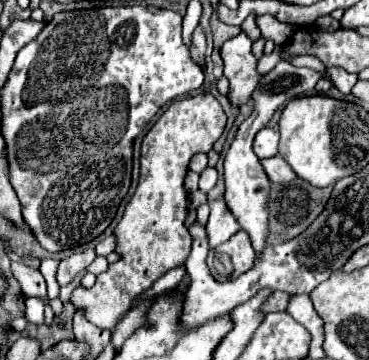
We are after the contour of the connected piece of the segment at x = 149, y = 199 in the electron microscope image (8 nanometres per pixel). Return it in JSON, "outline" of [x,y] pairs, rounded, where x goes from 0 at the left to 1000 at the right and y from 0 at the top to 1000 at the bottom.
{"outline":[[[539,261],[512,278],[469,283],[415,344],[382,400],[382,494],[350,556],[328,617],[312,628],[317,700],[328,722],[295,733],[290,756],[263,767],[252,800],[203,800],[192,844],[230,867],[230,883],[268,911],[306,911],[355,833],[398,806],[447,756],[496,739],[518,700],[518,656],[501,633],[507,533],[496,494],[523,428],[566,422],[583,389],[604,372],[610,311],[572,261]]]}

